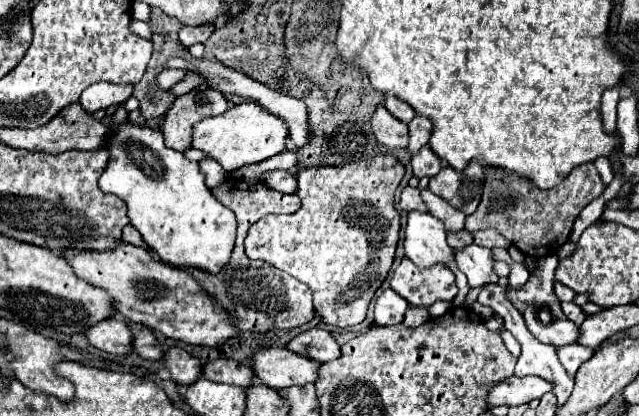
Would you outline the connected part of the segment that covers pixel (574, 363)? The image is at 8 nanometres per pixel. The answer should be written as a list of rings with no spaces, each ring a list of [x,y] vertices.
[[[585,345],[559,347],[559,349],[557,349],[557,355],[559,355],[561,365],[563,365],[565,371],[569,373],[569,377],[573,377],[575,371],[581,367],[581,363],[585,363],[585,361],[593,355],[593,349],[589,349],[589,347],[585,347]]]

